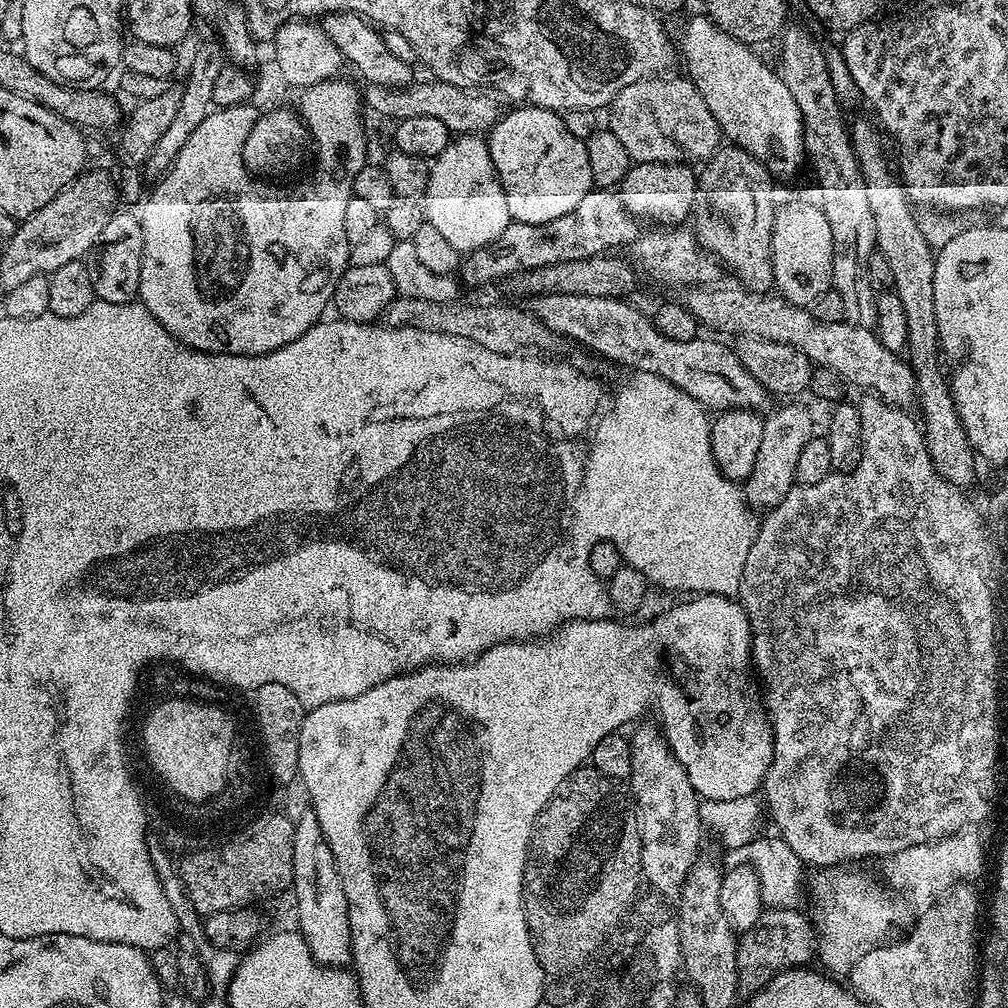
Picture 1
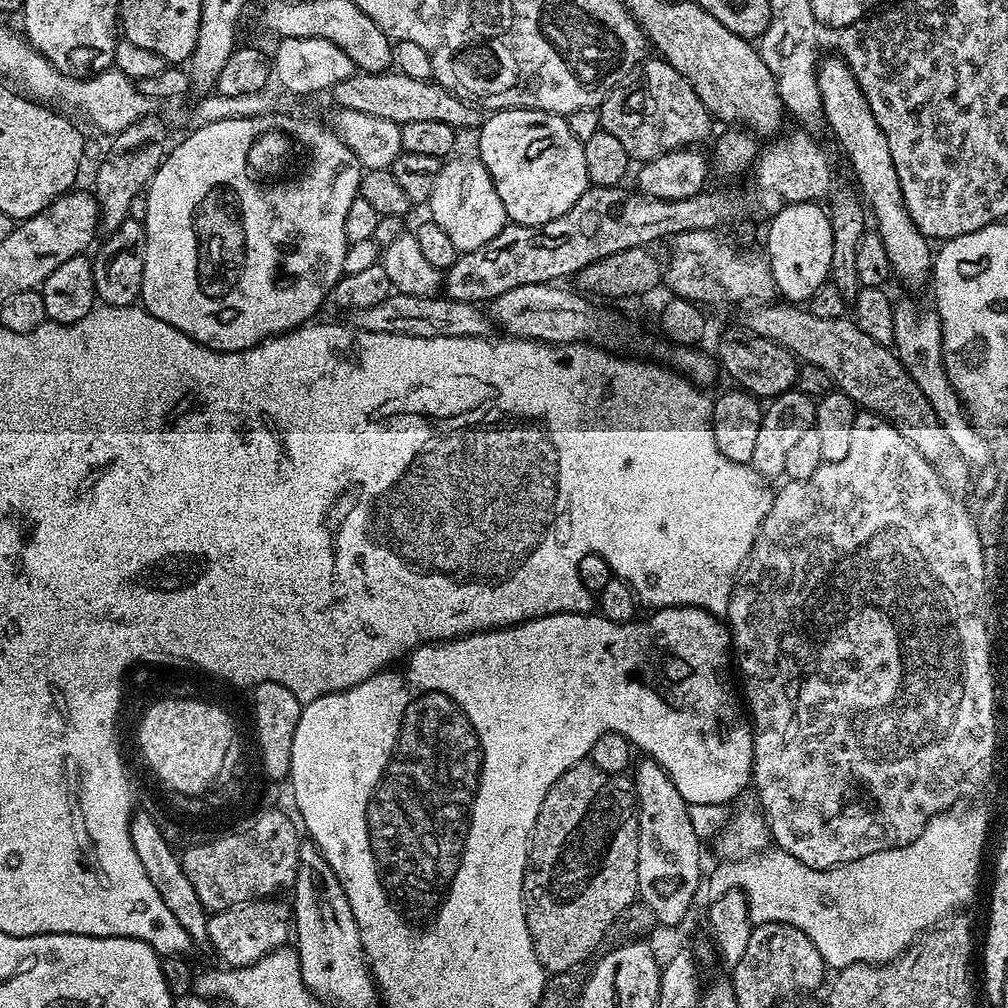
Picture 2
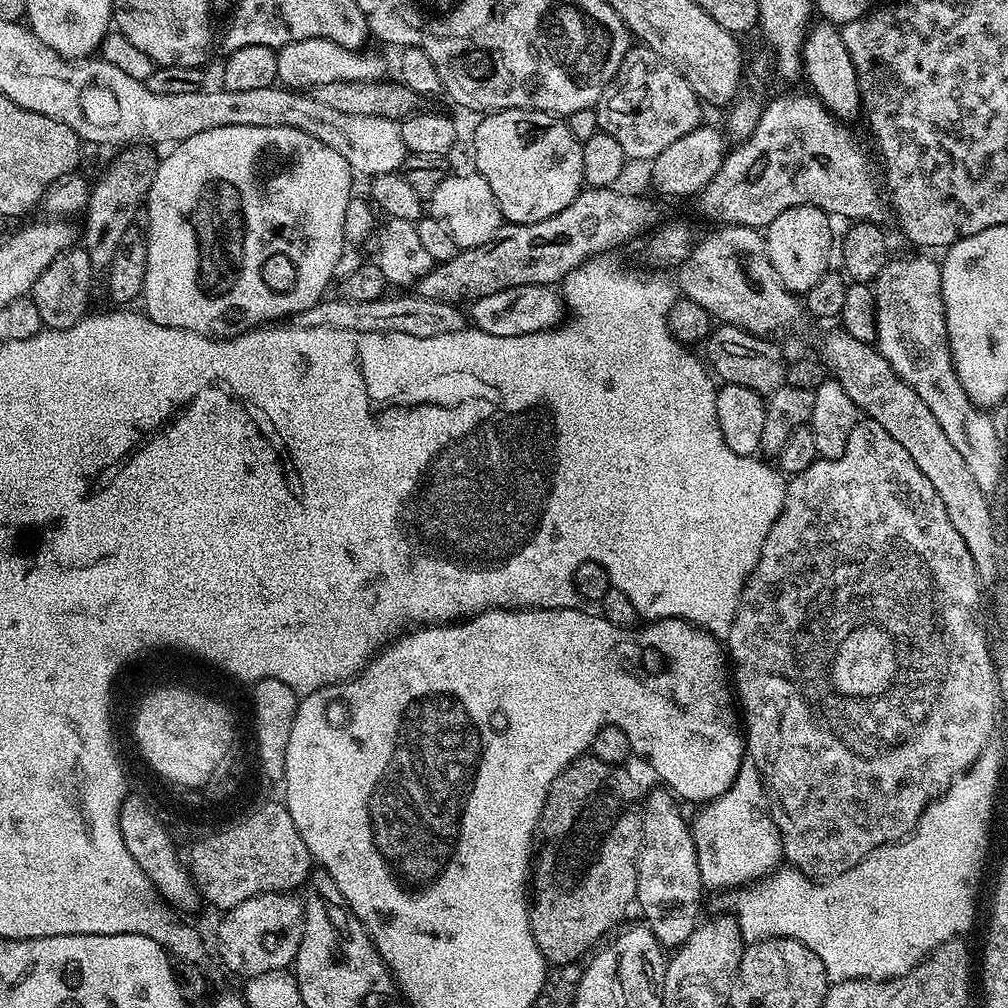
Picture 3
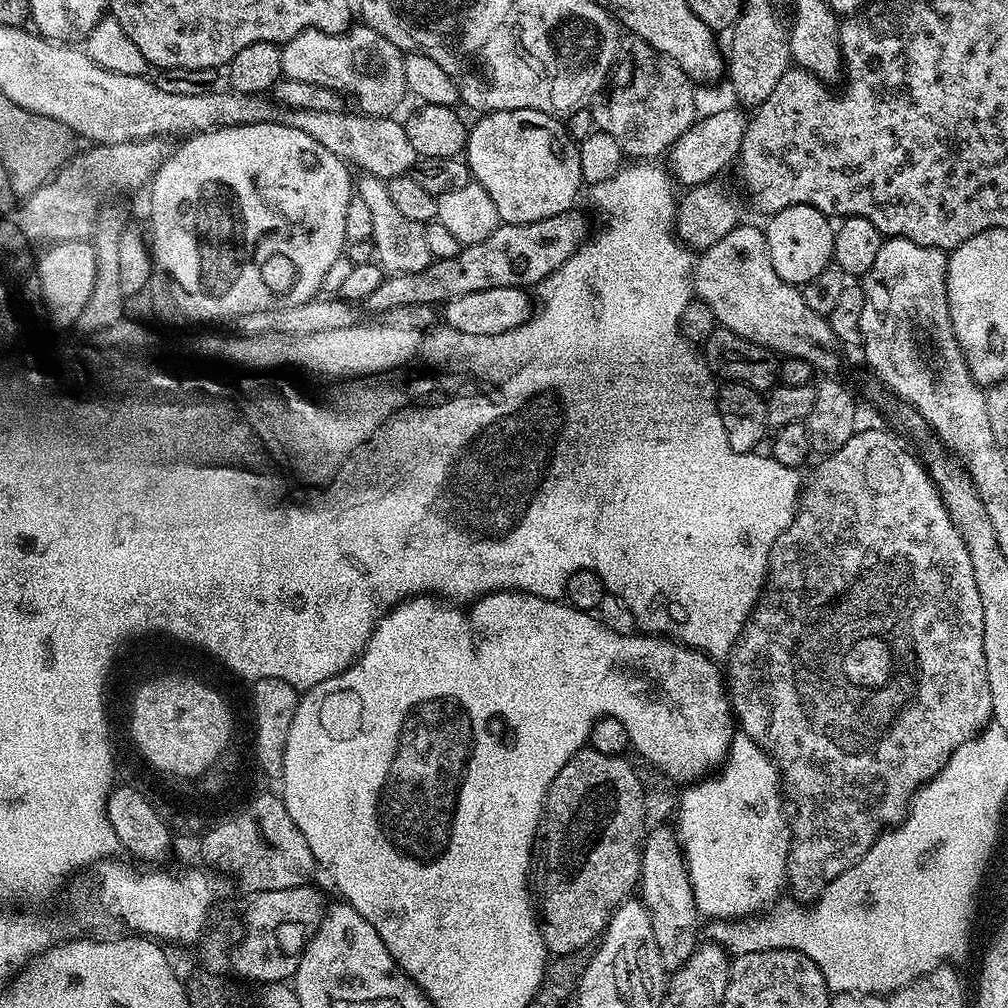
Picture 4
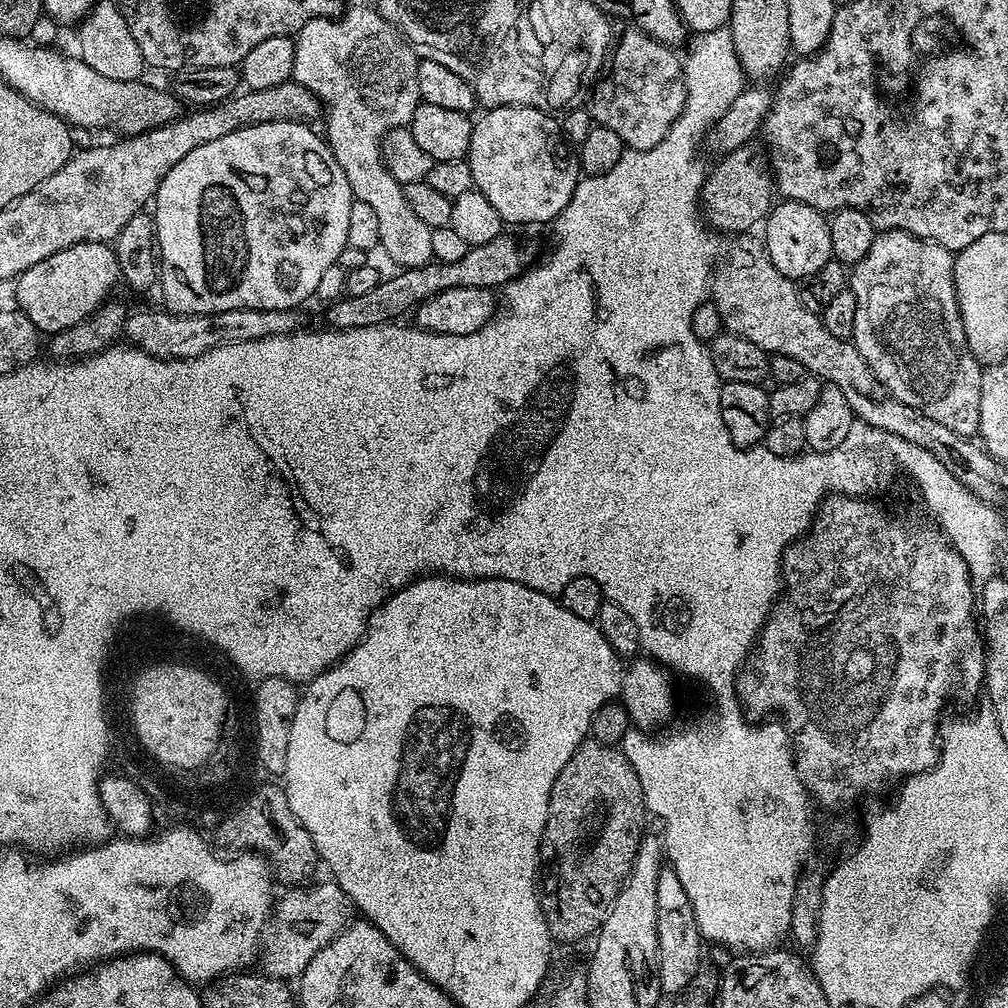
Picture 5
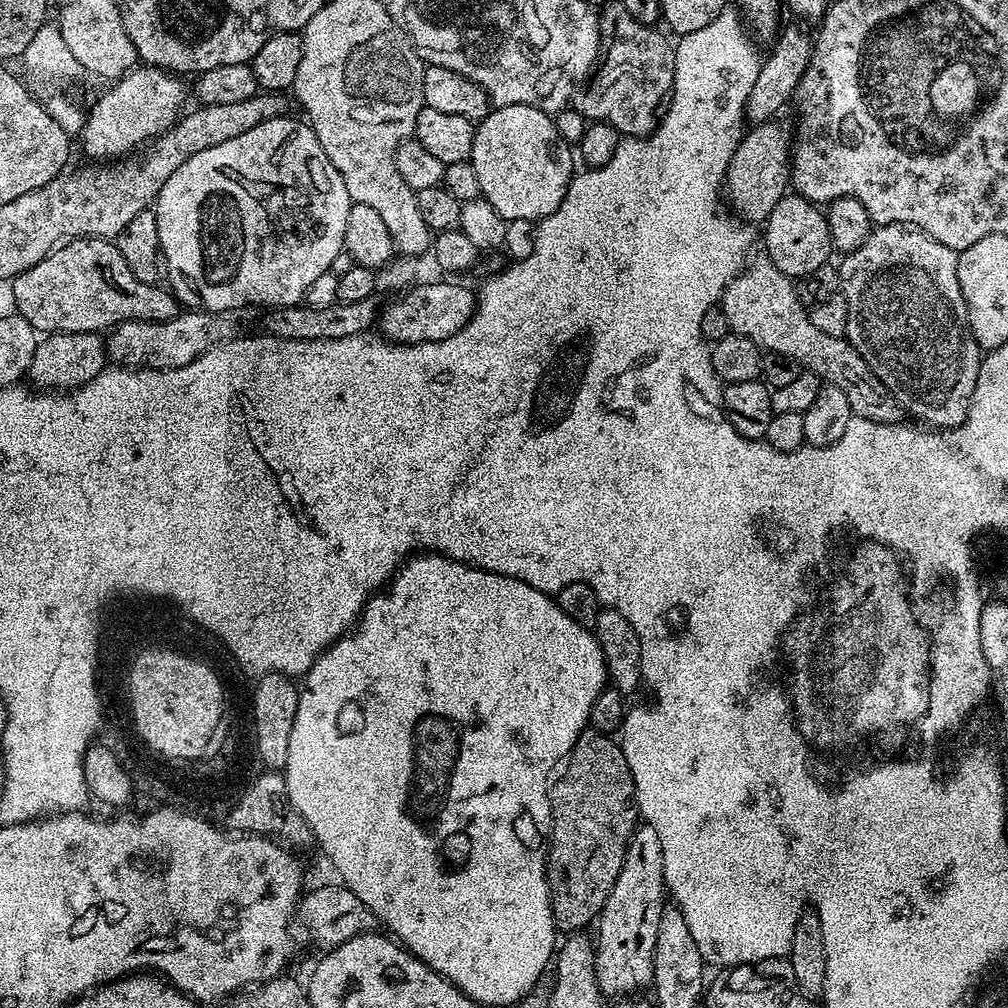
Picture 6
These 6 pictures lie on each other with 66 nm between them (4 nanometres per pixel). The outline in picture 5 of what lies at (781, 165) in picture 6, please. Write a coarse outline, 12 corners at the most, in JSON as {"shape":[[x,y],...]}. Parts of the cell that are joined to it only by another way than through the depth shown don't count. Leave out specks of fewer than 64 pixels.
{"shape":[[745,146],[705,175],[698,208],[717,233],[751,233],[774,207],[768,157]]}

